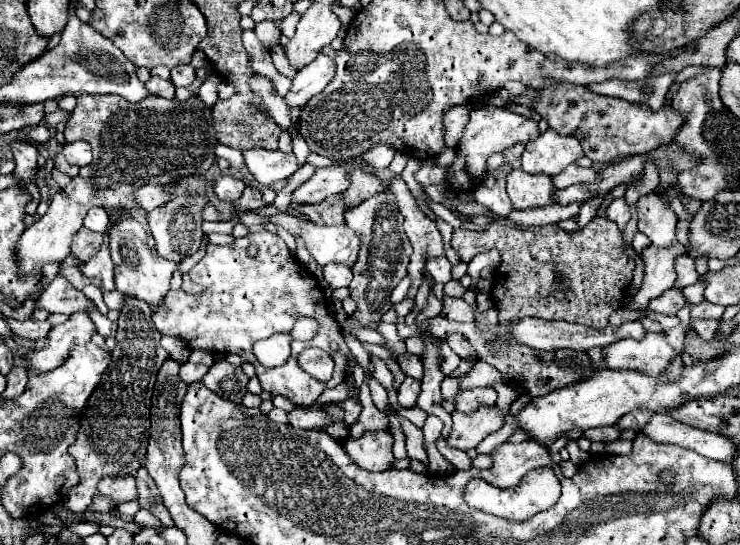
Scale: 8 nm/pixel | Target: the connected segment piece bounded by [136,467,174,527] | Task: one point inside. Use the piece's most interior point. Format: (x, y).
(150, 499)

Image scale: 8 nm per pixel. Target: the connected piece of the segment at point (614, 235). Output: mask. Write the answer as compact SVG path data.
M594 217L576 233L568 233L556 225L532 229L492 225L488 231L460 227L452 233L452 249L462 261L470 261L492 247L498 247L502 255L492 287L500 323L520 317L540 317L604 329L610 313L622 307L624 289L632 281L634 261L622 251L622 233L616 223L606 217Z

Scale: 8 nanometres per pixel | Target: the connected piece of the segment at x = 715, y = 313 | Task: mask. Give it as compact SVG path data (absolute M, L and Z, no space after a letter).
M702 301L698 305L690 305L692 307L692 313L690 317L696 321L696 319L716 319L720 321L722 319L722 313L724 313L724 307L722 305L714 305L714 303L708 303L708 301Z

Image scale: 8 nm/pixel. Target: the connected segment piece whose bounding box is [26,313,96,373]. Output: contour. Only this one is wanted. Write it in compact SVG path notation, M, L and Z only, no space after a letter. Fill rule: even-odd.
M74 313L66 323L50 329L44 349L32 349L32 353L26 355L26 367L36 373L52 371L64 363L74 345L88 343L94 333L96 327L88 313Z

